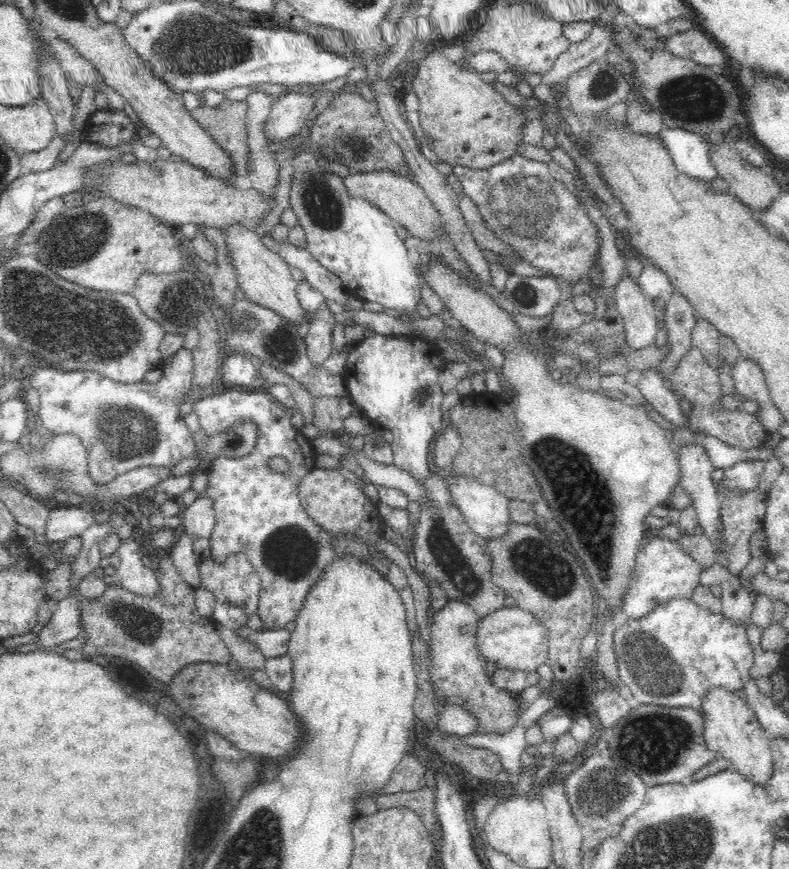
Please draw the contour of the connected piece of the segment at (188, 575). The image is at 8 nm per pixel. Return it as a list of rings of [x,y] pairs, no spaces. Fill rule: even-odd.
[[[179,530],[170,557],[174,566],[180,571],[184,582],[195,588],[200,585],[200,558],[194,553],[192,542],[193,540],[185,531]]]

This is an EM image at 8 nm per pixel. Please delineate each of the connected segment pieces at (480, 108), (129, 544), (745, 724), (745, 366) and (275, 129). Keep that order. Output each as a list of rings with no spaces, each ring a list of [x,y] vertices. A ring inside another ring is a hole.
[[[428,49],[428,54],[415,72],[415,78],[409,81],[410,90],[418,95],[418,113],[424,136],[441,162],[451,167],[464,166],[473,170],[483,170],[496,166],[496,163],[517,153],[518,145],[523,142],[521,128],[528,121],[522,109],[506,102],[492,84],[483,81],[480,73],[448,60],[437,50]]]
[[[130,537],[108,556],[108,565],[115,568],[116,583],[124,589],[144,596],[156,596],[160,590],[159,580],[150,566],[142,565],[141,557],[140,543]]]
[[[724,687],[708,689],[703,696],[701,706],[701,718],[704,721],[703,737],[708,750],[716,756],[725,758],[730,762],[730,767],[740,771],[746,780],[754,785],[765,785],[772,776],[773,752],[770,746],[770,735],[764,731],[764,727],[758,721],[754,709],[750,707],[741,691],[728,691]]]
[[[739,357],[736,364],[732,365],[731,374],[736,392],[741,397],[754,401],[762,407],[770,404],[770,388],[766,385],[766,377],[758,363]]]
[[[286,93],[275,97],[265,122],[265,137],[270,143],[283,143],[305,126],[317,96]]]

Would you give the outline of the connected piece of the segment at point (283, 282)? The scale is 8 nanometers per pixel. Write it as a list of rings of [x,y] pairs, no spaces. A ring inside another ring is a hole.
[[[232,224],[222,228],[222,236],[228,246],[229,256],[238,273],[239,288],[252,302],[273,310],[294,326],[300,326],[300,319],[306,318],[312,322],[312,316],[304,313],[304,308],[296,295],[297,282],[290,274],[291,266],[284,261],[282,256],[270,250],[262,239],[251,229],[251,224]]]

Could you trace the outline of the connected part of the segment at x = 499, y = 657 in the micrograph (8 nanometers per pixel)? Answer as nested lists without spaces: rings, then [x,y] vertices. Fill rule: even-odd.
[[[502,607],[479,619],[475,634],[480,657],[494,662],[496,668],[537,672],[538,666],[549,662],[548,629],[536,617],[525,610]]]

